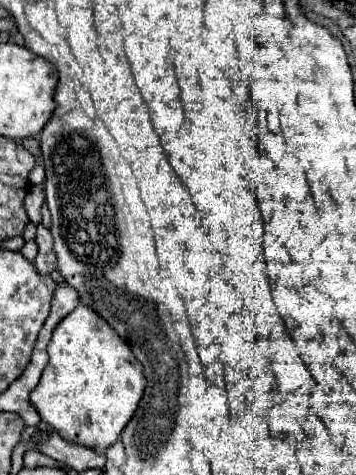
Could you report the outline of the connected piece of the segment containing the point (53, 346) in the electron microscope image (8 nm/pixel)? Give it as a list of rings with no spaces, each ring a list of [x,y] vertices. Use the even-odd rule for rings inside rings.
[[[78,305],[52,331],[52,339],[48,343],[48,357],[50,361],[42,371],[40,383],[30,393],[30,403],[40,413],[42,421],[46,421],[64,441],[88,449],[106,449],[108,445],[112,445],[138,409],[146,385],[144,367],[136,361],[136,357],[132,357],[130,347],[112,331],[112,327],[102,317],[92,313],[90,307]]]

